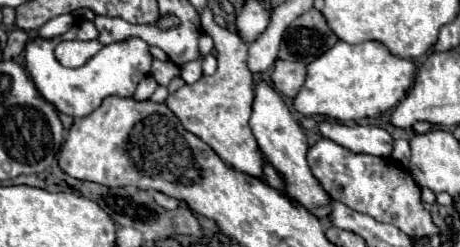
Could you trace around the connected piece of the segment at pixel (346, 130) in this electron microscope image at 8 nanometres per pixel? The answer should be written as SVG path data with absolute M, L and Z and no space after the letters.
M321 121L319 133L353 153L389 157L393 151L393 137L383 127L375 127L375 125L347 127L343 123Z

